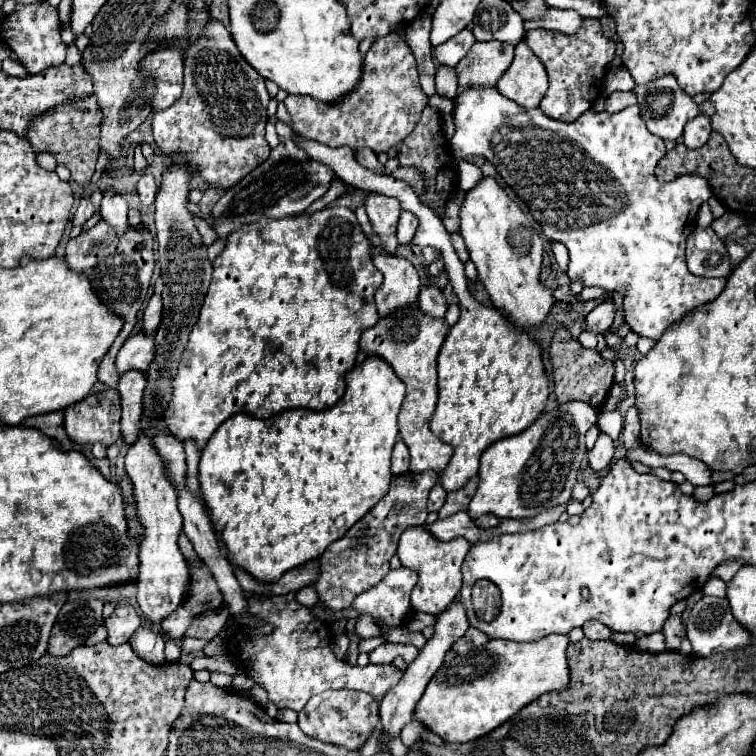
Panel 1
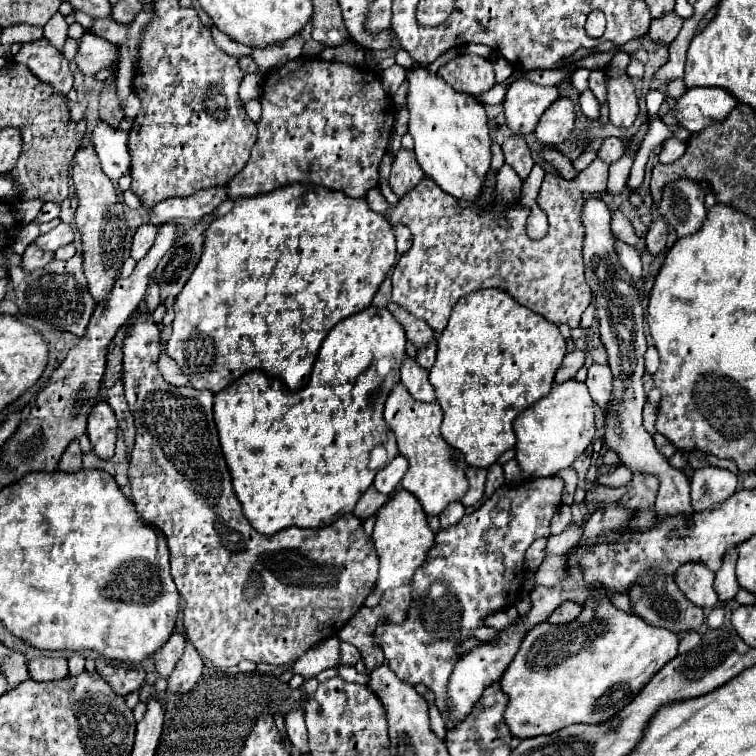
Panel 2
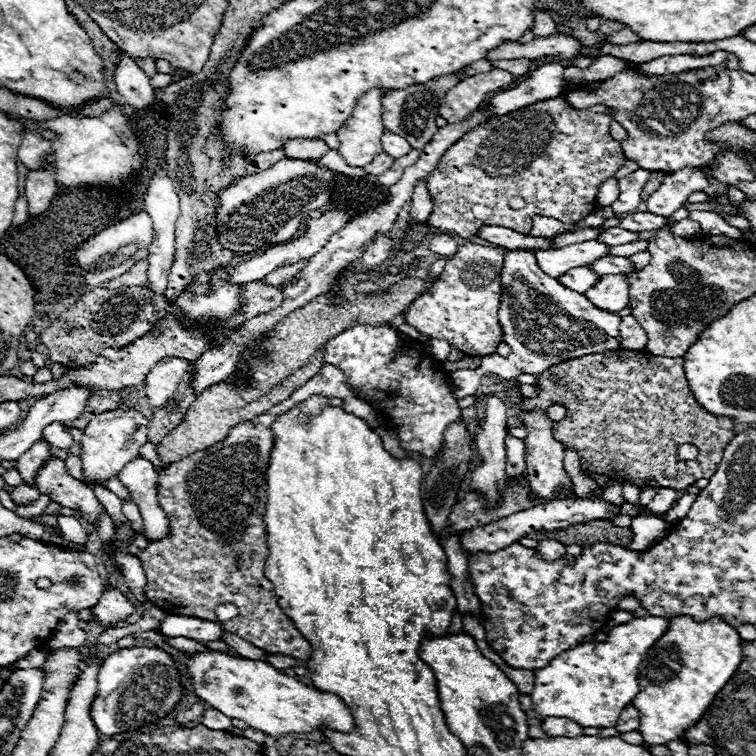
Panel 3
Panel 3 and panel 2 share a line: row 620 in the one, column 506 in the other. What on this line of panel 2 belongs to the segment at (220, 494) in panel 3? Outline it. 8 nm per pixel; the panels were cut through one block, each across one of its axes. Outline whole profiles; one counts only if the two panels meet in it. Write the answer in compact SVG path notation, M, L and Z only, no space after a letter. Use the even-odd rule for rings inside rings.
M596 158L586 170L578 174L576 180L564 180L558 174L548 174L542 182L540 194L536 198L538 206L546 212L548 232L546 240L530 240L526 234L526 218L530 214L528 208L520 208L514 204L504 212L510 222L508 228L502 228L496 220L498 206L490 206L488 212L482 212L478 206L462 206L454 196L442 192L436 184L432 186L416 186L408 196L400 198L396 206L388 212L390 224L404 224L412 232L412 248L400 256L394 274L392 274L392 300L406 308L416 318L422 318L430 324L434 332L442 332L446 328L448 316L454 304L476 290L482 288L500 288L508 292L518 304L530 308L536 314L542 314L554 324L568 324L576 328L580 324L582 312L592 302L590 286L584 278L584 262L582 262L582 244L584 244L584 224L580 222L580 210L584 208L584 192L604 192L608 180L608 164Z

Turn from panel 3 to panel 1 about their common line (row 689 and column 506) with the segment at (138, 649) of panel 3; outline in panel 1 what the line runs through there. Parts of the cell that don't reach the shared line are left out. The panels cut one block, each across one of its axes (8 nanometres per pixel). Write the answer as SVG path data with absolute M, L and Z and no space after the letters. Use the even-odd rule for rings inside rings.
M486 88L486 90L464 90L464 94L456 96L456 114L454 114L454 124L456 124L456 134L450 140L450 150L454 156L470 156L470 154L478 154L484 156L488 162L494 164L494 168L498 170L498 174L506 180L506 184L518 194L518 198L530 208L532 216L536 218L536 222L542 226L542 232L548 240L552 242L562 242L568 248L570 254L570 264L568 264L568 278L572 282L582 282L582 286L602 286L606 290L616 290L620 294L624 294L624 322L632 328L632 332L636 332L638 336L648 336L652 340L658 340L662 336L662 332L672 324L678 322L678 318L682 318L686 312L694 310L700 304L712 302L726 286L726 278L702 278L702 276L692 276L688 266L686 266L686 256L684 256L684 246L686 246L686 238L692 232L694 224L696 224L696 216L698 216L698 208L700 204L704 204L710 196L712 190L708 186L708 182L704 182L704 178L694 176L694 174L686 174L686 176L678 176L672 182L658 182L654 176L654 168L658 164L658 160L666 154L664 148L664 140L656 138L646 126L644 120L640 116L640 108L638 106L630 106L624 112L618 114L608 114L606 110L596 112L596 110L586 110L576 122L556 122L548 116L542 114L542 110L534 108L534 110L526 110L522 106L518 106L516 102L504 98L496 88Z

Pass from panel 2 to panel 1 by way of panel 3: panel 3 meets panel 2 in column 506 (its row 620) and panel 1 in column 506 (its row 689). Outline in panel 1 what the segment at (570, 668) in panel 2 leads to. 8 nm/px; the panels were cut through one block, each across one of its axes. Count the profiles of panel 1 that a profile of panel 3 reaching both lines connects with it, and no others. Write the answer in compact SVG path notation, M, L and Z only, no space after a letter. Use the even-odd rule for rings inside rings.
M550 634L536 642L488 640L484 646L440 666L416 706L416 720L446 742L472 742L486 736L542 694L568 688L568 644L568 636L562 634Z

